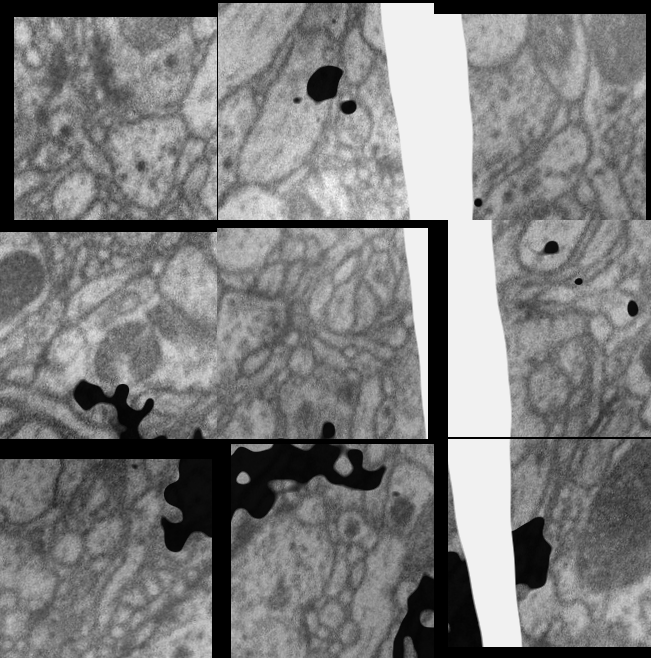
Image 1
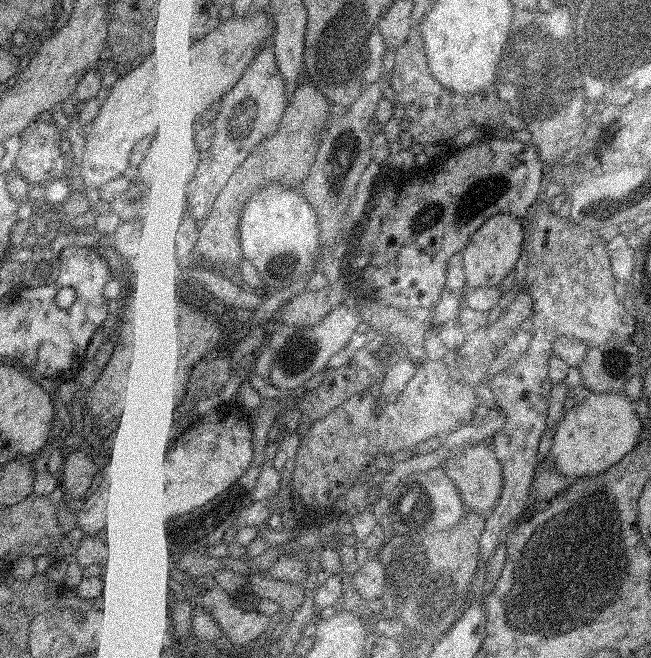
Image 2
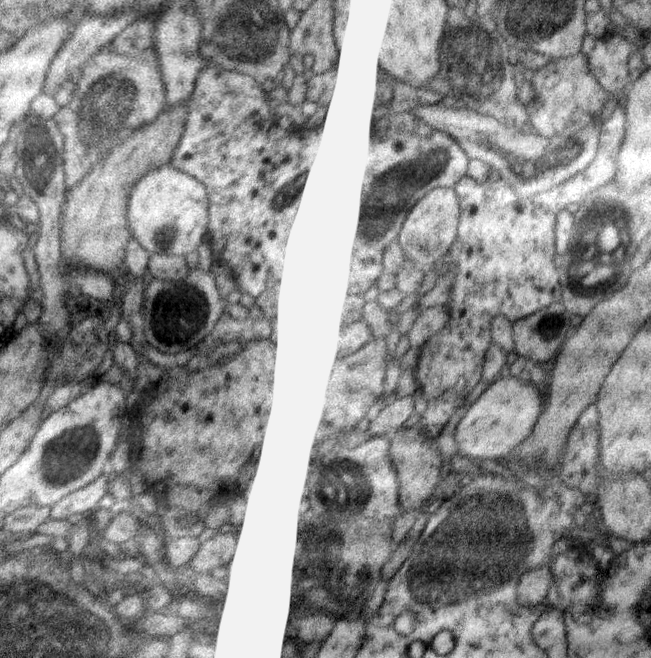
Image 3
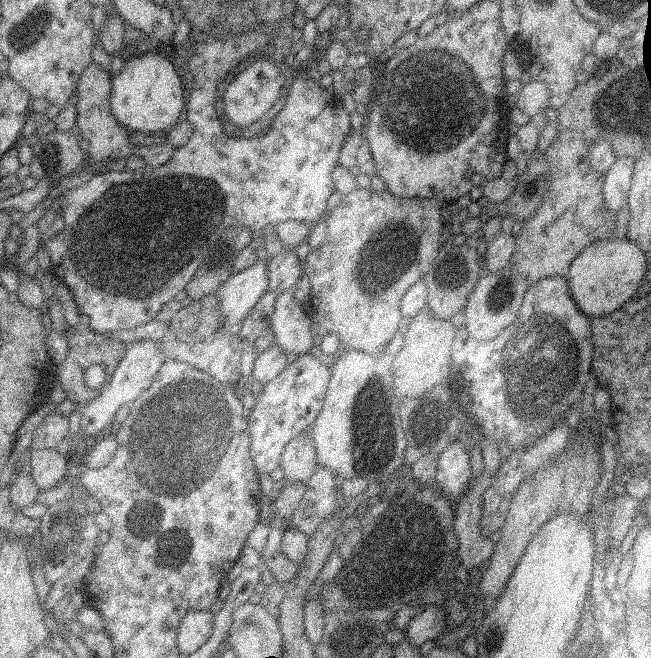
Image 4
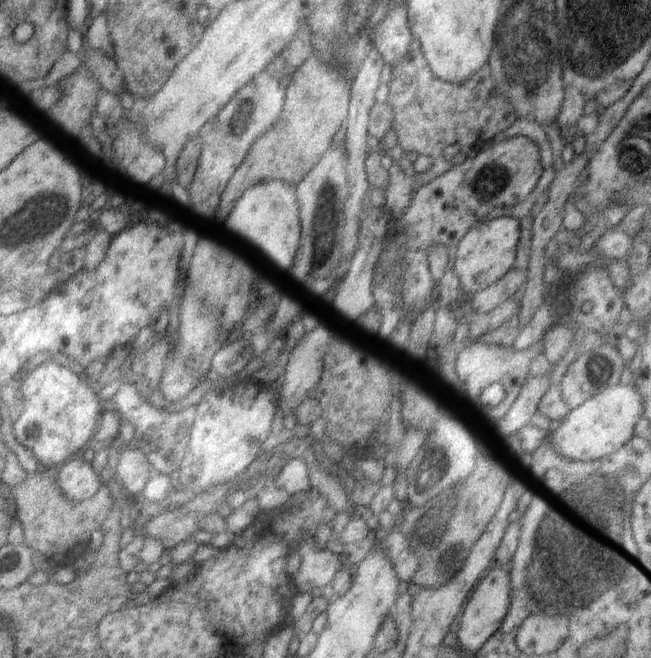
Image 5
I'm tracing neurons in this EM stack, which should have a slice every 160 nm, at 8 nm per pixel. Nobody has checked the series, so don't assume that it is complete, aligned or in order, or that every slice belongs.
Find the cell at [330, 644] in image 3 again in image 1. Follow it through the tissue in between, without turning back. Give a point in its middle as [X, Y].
[538, 605]

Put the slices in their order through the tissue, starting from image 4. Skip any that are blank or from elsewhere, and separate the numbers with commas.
4, 1, 5, 2, 3

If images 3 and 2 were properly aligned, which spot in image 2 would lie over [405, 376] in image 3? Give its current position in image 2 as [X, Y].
[464, 403]

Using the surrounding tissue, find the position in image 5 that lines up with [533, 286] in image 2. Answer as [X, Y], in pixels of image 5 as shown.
[530, 292]

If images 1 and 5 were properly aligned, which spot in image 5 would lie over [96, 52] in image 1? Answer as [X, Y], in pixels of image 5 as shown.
[102, 20]

